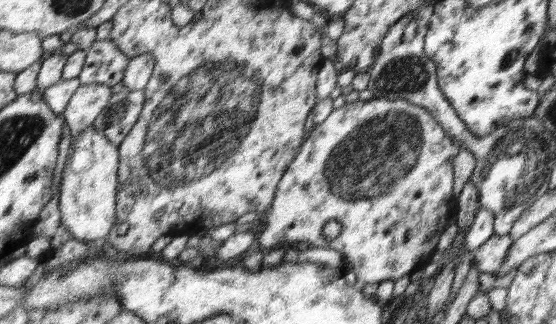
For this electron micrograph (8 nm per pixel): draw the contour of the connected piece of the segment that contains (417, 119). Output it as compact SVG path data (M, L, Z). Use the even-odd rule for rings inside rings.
M378 98L367 102L357 101L345 103L344 106L334 109L330 115L321 123L317 124L310 131L305 144L301 146L301 152L294 157L292 164L286 169L282 177L281 184L278 185L277 197L269 206L266 214L262 217L266 225L260 234L259 243L261 251L267 252L278 249L282 244L292 244L292 242L306 241L312 247L332 248L341 252L342 258L348 264L352 264L357 280L362 280L360 284L372 284L382 282L382 280L393 281L410 274L418 266L422 266L432 252L436 250L438 238L444 232L448 224L452 224L452 212L454 212L454 192L452 192L452 180L454 180L454 170L452 170L452 158L458 154L460 144L457 139L450 137L448 131L427 111L425 107L416 106L413 103L401 99ZM329 220L337 220L342 225L342 232L334 240L326 240L322 234L325 224Z

